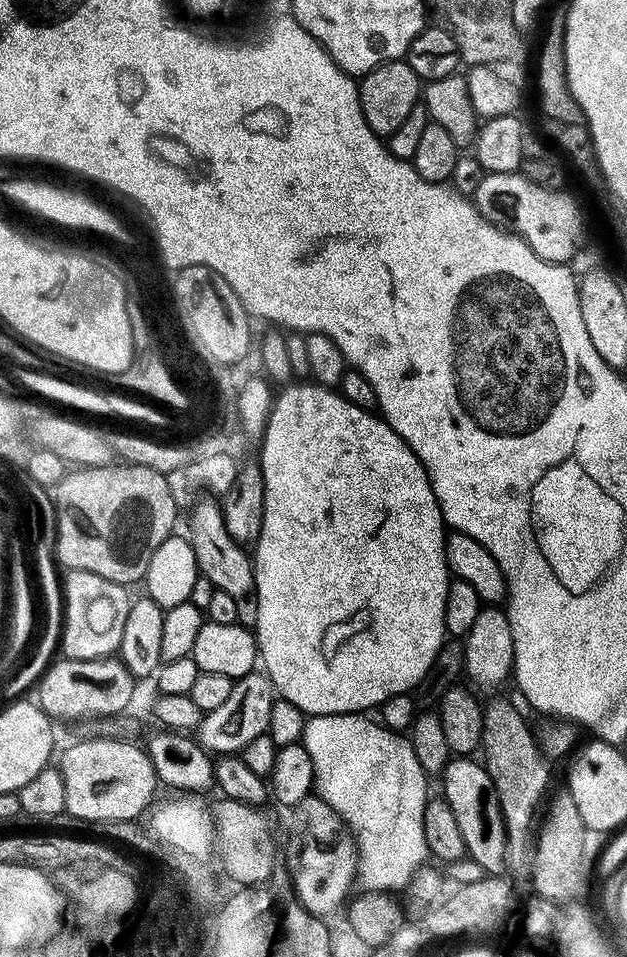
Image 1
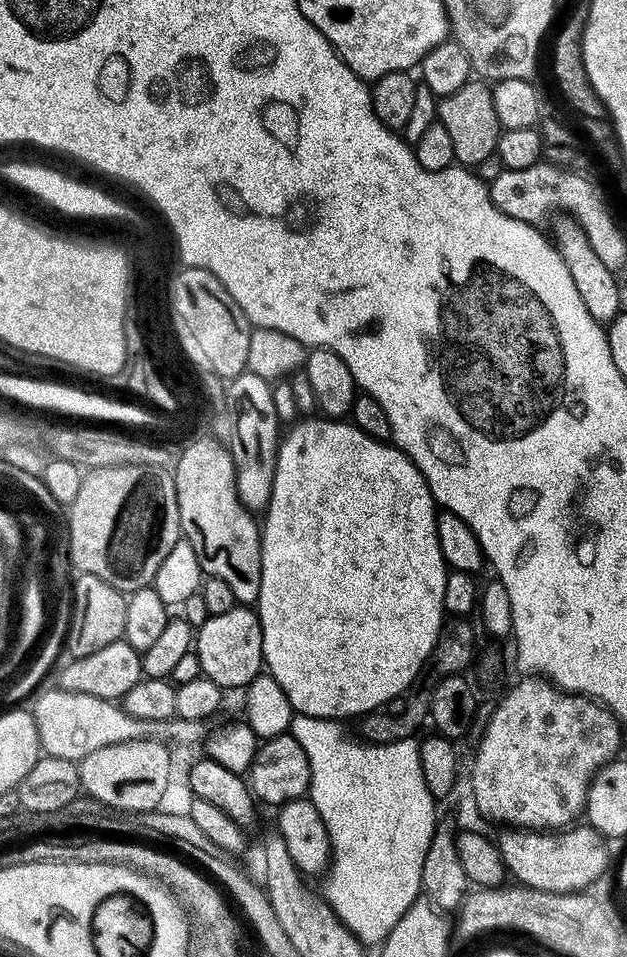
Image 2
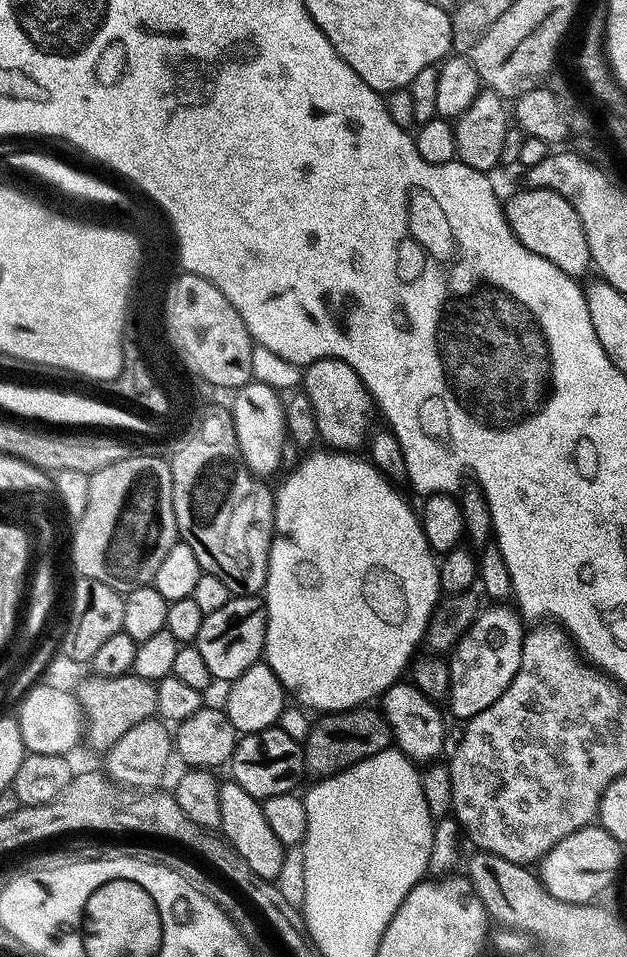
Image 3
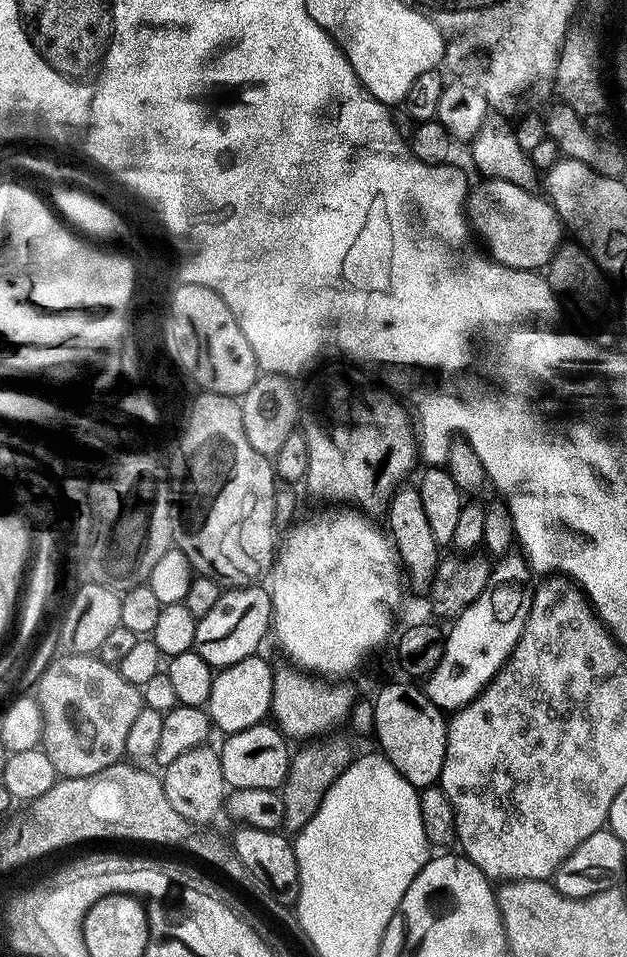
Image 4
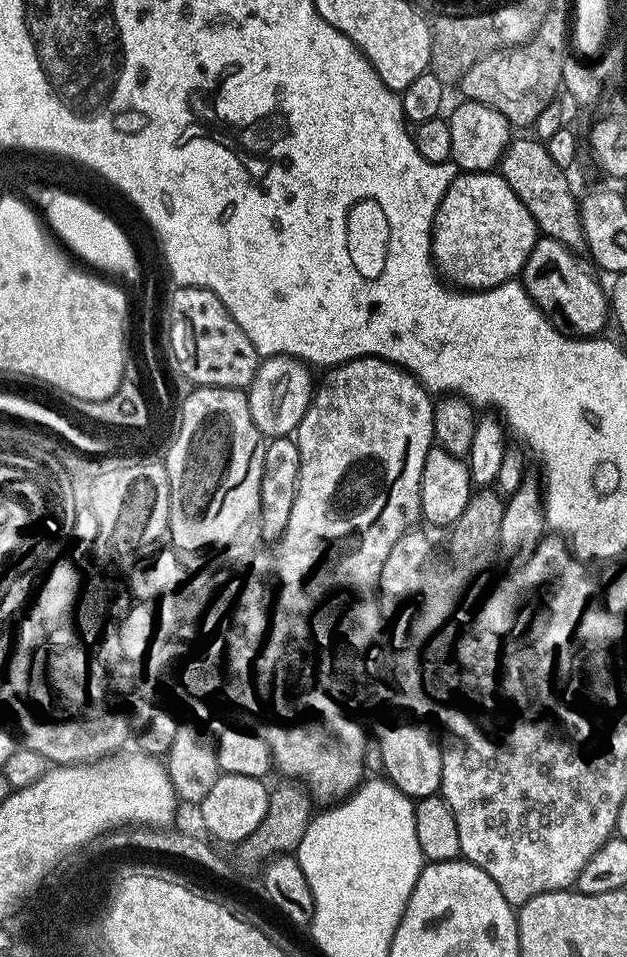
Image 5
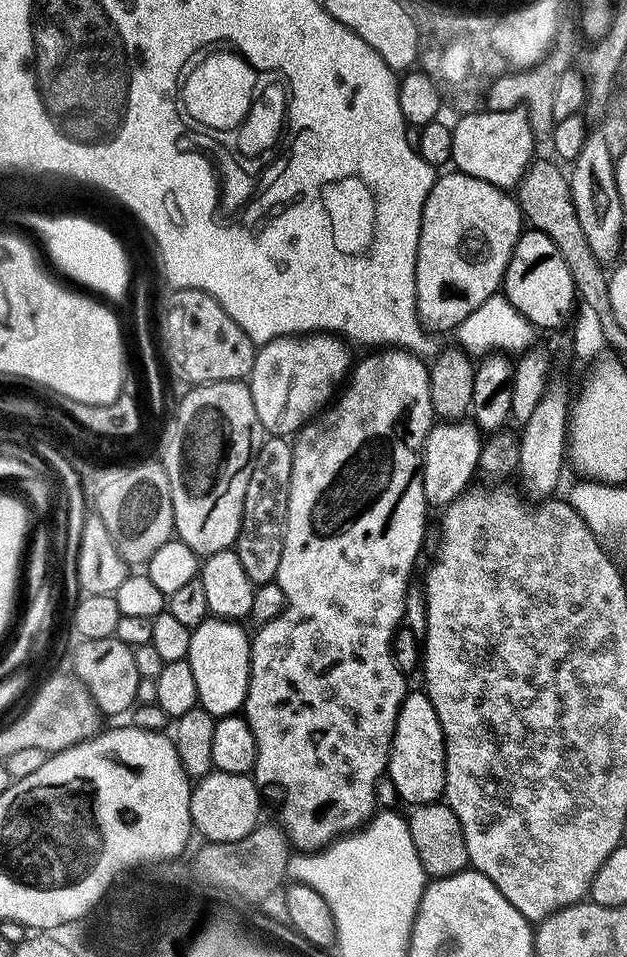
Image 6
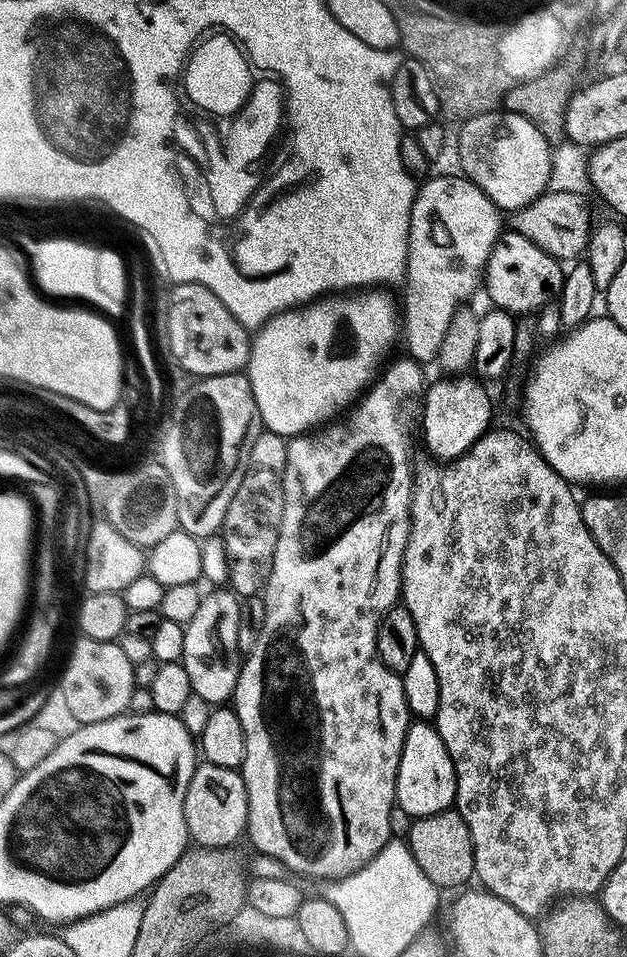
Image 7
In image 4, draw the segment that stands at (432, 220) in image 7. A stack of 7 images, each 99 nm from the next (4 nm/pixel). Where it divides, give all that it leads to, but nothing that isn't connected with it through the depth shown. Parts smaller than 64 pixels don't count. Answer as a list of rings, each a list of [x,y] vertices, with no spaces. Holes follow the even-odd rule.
[[[487,178],[479,182],[481,184],[477,188],[475,185],[468,193],[466,211],[468,223],[487,255],[514,270],[535,272],[547,269],[566,233],[552,201],[543,195],[535,196],[537,193],[531,188],[514,186],[514,182]]]

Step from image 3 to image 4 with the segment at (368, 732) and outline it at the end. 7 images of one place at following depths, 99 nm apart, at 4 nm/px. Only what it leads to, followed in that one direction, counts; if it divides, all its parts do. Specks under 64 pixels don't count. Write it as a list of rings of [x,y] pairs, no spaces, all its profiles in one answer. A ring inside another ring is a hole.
[[[332,732],[313,741],[307,741],[299,748],[301,749],[292,755],[286,782],[280,789],[284,806],[283,827],[290,834],[300,832],[307,822],[310,822],[321,806],[326,790],[348,769],[356,756],[351,742],[342,732]]]

